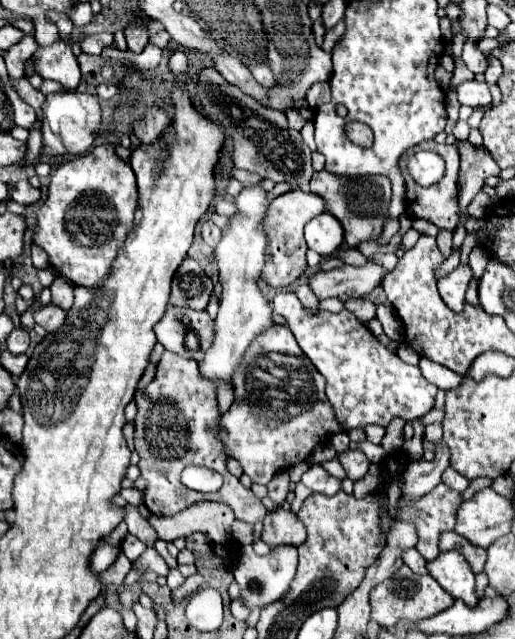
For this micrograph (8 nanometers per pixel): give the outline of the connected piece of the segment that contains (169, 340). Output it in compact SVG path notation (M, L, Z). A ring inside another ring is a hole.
M168 306L164 318L154 326L156 338L158 342L184 358L192 358L192 360L202 360L206 350L210 348L212 340L214 340L214 320L208 316L206 310L196 312L192 308L176 308L176 306ZM188 330L194 330L200 346L198 350L188 350L184 344L184 336Z

